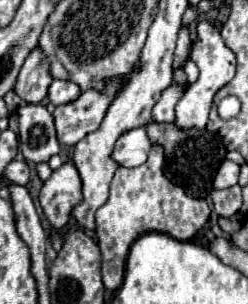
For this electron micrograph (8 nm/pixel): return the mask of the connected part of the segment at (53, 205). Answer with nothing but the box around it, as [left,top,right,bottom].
[38,162,82,232]

